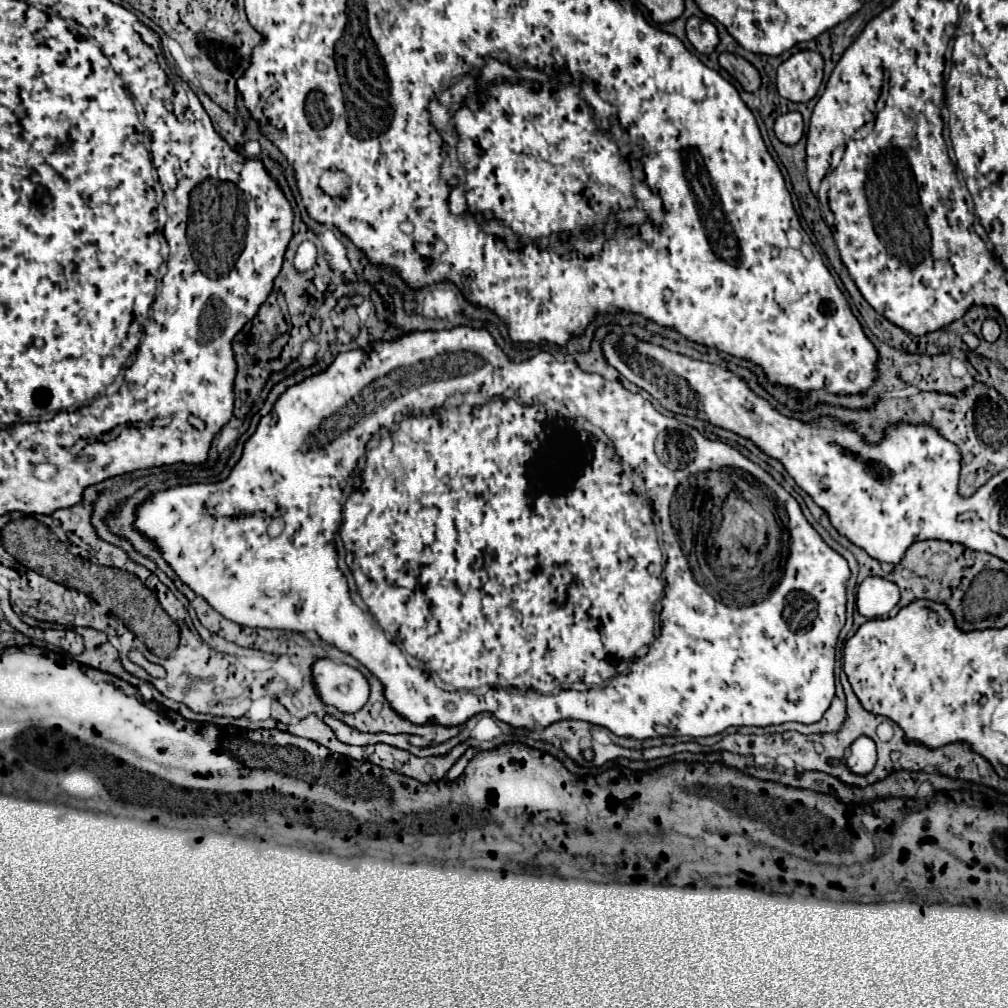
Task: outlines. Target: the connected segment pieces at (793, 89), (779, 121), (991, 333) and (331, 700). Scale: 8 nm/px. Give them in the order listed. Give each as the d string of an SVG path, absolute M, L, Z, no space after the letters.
M802 50L778 66L778 94L790 102L808 102L822 84L824 60L818 52Z
M788 112L788 114L778 116L774 124L774 132L780 142L796 144L804 134L804 122L802 122L800 112Z
M988 318L988 320L982 324L982 334L984 334L984 338L986 338L988 342L998 340L998 336L1000 336L1000 326L998 326L998 322L996 322L994 318Z
M316 658L312 664L312 682L320 700L344 714L356 714L368 700L368 682L352 666L336 664L330 658Z

